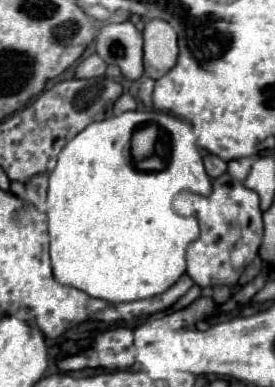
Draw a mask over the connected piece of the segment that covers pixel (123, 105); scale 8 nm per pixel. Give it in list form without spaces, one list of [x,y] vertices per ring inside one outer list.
[[[121,95],[117,101],[115,101],[115,115],[121,115],[123,111],[133,111],[137,109],[137,101],[131,97],[131,95]]]

